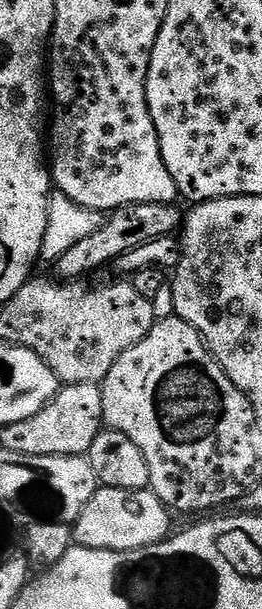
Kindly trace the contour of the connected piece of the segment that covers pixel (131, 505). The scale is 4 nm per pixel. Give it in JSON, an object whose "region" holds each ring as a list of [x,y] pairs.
{"region":[[[99,485],[97,492],[84,504],[84,510],[72,524],[72,542],[75,546],[93,550],[128,552],[148,548],[171,537],[171,511],[154,495],[153,490],[129,490]]]}

